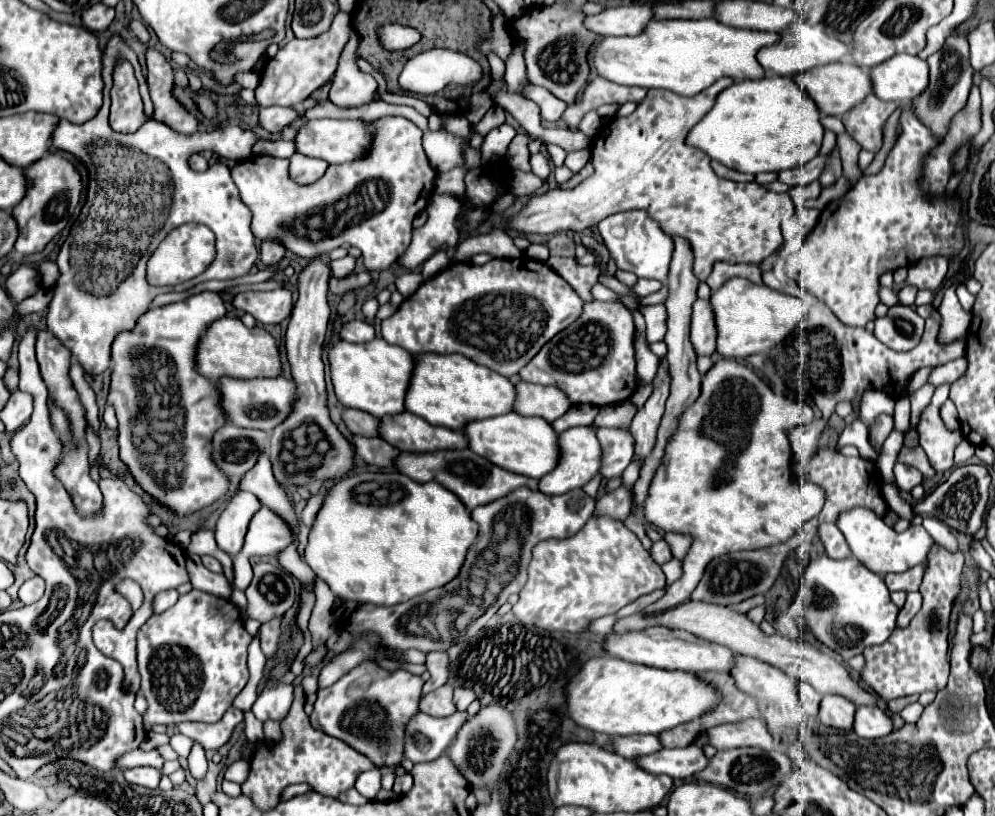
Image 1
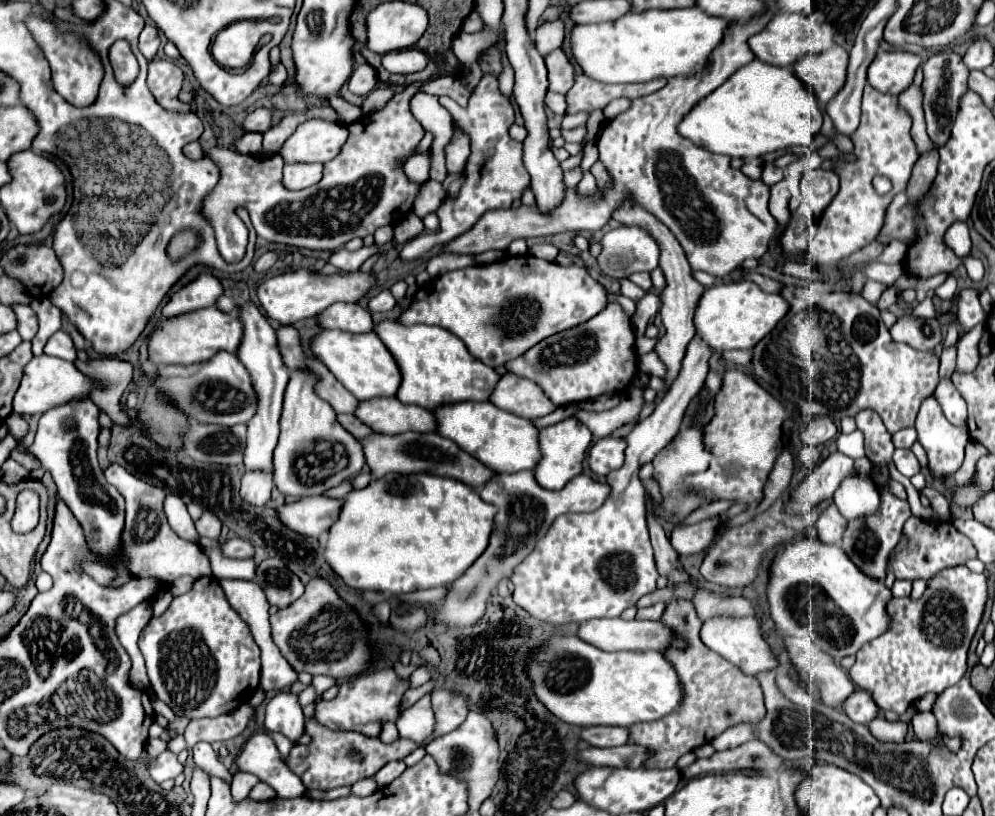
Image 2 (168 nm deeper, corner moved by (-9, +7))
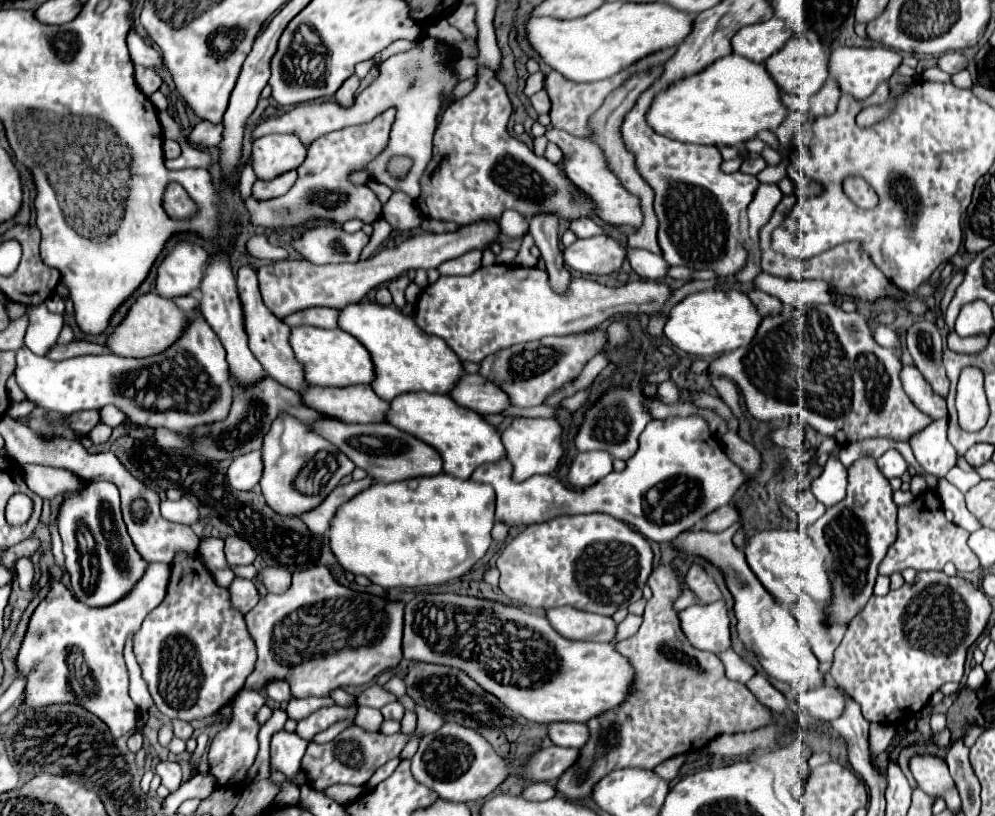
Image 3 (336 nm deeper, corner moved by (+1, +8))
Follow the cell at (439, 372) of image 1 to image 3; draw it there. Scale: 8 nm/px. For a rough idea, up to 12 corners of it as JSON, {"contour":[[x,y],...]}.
{"contour":[[394,306],[340,310],[340,328],[368,348],[372,388],[388,402],[450,394],[464,364]]}

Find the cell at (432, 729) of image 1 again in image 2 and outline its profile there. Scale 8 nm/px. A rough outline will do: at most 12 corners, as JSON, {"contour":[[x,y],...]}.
{"contour":[[430,695],[398,717],[400,737],[416,743],[434,731]]}

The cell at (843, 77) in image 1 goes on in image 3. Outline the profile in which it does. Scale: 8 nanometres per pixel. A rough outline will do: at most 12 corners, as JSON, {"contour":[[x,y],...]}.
{"contour":[[804,36],[764,62],[782,92],[814,96],[828,52]]}

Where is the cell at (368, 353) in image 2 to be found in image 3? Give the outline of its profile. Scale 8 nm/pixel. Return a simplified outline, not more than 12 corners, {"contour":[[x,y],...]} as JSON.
{"contour":[[298,326],[290,346],[318,386],[372,384],[370,352],[348,332]]}

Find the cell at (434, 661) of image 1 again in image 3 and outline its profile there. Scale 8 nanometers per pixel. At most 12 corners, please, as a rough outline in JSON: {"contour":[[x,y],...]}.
{"contour":[[400,702],[386,704],[382,716],[386,720],[402,720],[404,706]]}

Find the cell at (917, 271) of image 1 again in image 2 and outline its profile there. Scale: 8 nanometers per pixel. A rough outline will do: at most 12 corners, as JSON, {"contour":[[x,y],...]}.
{"contour":[[890,287],[882,293],[876,307],[888,309],[900,301],[900,289]]}

